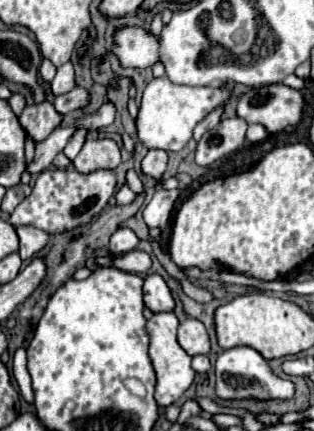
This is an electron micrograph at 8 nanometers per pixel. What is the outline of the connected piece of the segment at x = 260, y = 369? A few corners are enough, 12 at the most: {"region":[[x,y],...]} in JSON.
{"region":[[251,347],[215,361],[219,399],[289,401],[295,383],[277,377]]}

